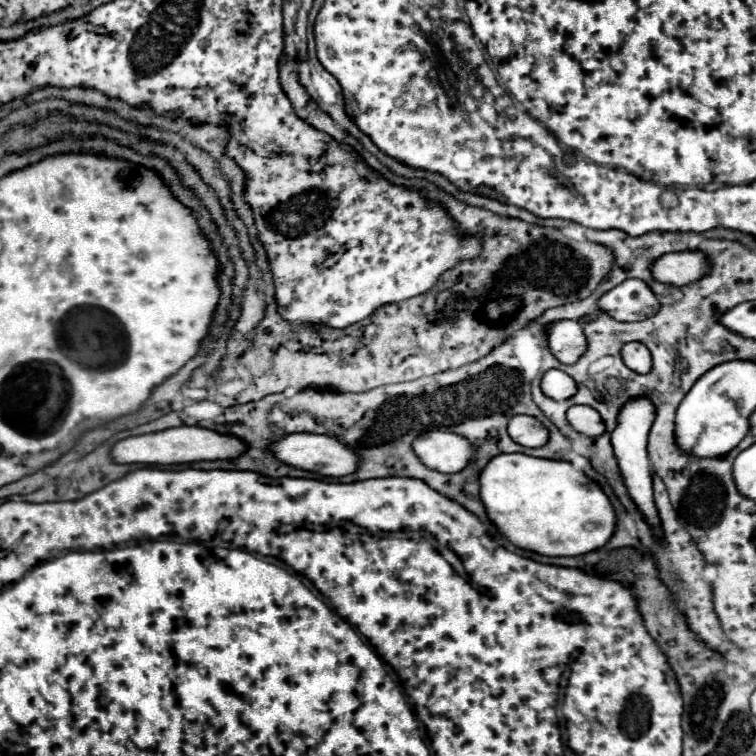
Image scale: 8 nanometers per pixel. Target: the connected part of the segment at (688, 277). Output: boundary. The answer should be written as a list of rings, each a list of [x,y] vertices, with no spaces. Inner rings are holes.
[[[699,250],[663,254],[661,258],[653,260],[651,266],[651,274],[657,282],[673,286],[685,286],[689,282],[695,282],[707,272],[709,272],[707,258]]]

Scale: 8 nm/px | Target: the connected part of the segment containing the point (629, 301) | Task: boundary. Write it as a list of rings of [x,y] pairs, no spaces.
[[[629,278],[597,300],[597,308],[619,322],[637,322],[659,310],[659,300],[641,280]]]

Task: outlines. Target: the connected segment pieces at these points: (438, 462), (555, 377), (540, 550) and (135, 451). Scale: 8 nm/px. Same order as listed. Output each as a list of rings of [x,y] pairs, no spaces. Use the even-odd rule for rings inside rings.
[[[429,430],[413,440],[413,452],[431,470],[455,474],[461,472],[473,458],[471,444],[453,432]]]
[[[549,370],[541,378],[541,390],[545,396],[549,396],[553,400],[565,400],[577,392],[577,384],[563,370]]]
[[[499,454],[481,470],[481,502],[489,520],[517,548],[543,556],[581,556],[601,548],[615,530],[615,512],[603,490],[569,462]]]
[[[179,426],[169,428],[163,432],[143,434],[143,436],[129,436],[111,446],[111,460],[115,464],[189,464],[201,460],[223,460],[223,458],[237,458],[245,450],[245,444],[239,438],[217,434],[213,430],[205,430],[199,426]]]

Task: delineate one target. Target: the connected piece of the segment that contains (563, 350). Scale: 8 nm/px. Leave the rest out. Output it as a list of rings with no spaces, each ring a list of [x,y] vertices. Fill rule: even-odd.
[[[561,320],[547,326],[547,346],[551,354],[563,364],[575,364],[587,350],[581,322]]]

